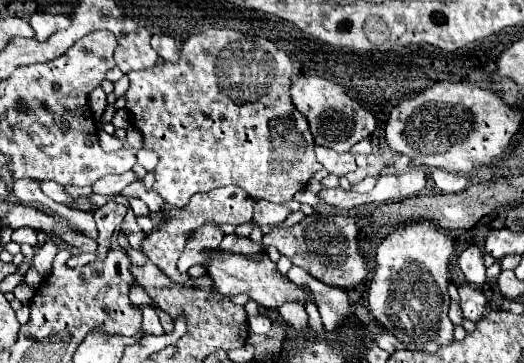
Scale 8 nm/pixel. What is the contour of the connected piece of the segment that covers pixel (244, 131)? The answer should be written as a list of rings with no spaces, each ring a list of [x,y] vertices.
[[[208,29],[208,31],[202,31],[202,33],[190,35],[180,45],[180,59],[176,63],[162,61],[162,63],[156,63],[152,69],[130,71],[128,73],[130,87],[124,93],[126,109],[132,115],[132,125],[144,137],[144,147],[152,149],[158,155],[158,165],[154,169],[154,177],[156,177],[154,189],[162,195],[164,203],[168,203],[168,205],[172,205],[176,209],[184,209],[190,203],[192,195],[208,193],[208,191],[212,191],[216,187],[226,187],[226,185],[242,187],[256,201],[258,199],[266,199],[266,201],[272,201],[272,203],[278,203],[278,205],[284,205],[284,203],[292,201],[294,195],[308,185],[310,177],[316,171],[322,169],[322,165],[316,161],[314,139],[312,139],[312,133],[308,129],[306,117],[294,107],[294,103],[290,99],[290,85],[292,85],[290,77],[292,77],[292,61],[290,61],[290,57],[282,49],[278,49],[272,41],[268,41],[264,37],[258,37],[258,35],[252,35],[252,33],[244,35],[240,31],[230,31],[230,29]]]

